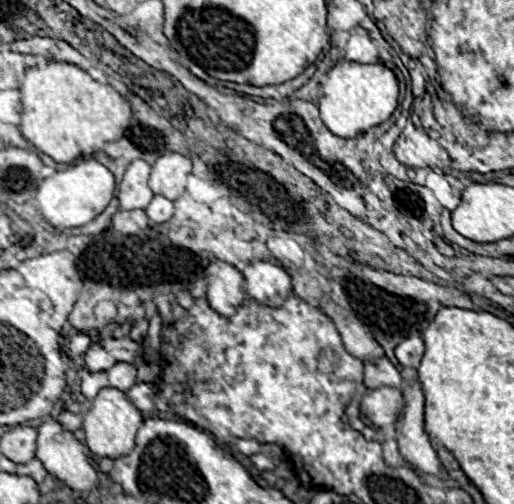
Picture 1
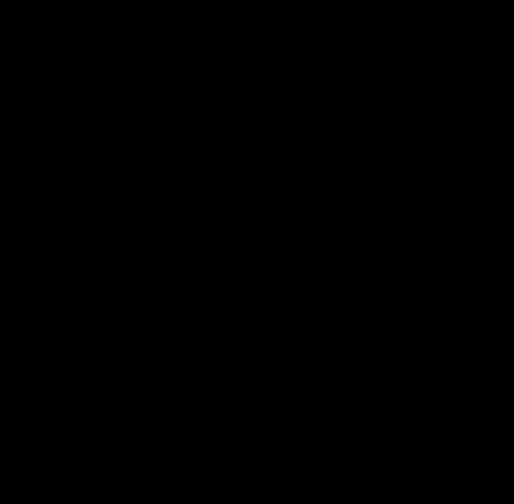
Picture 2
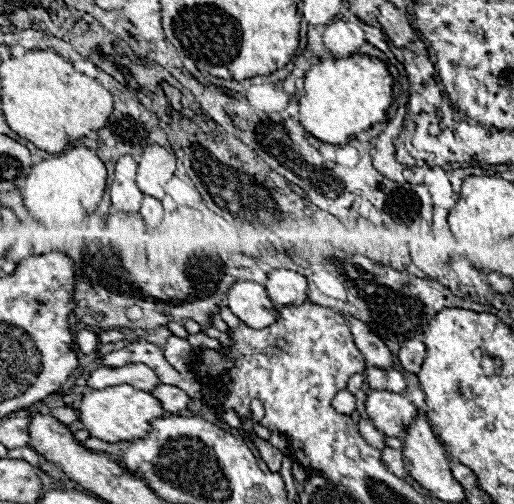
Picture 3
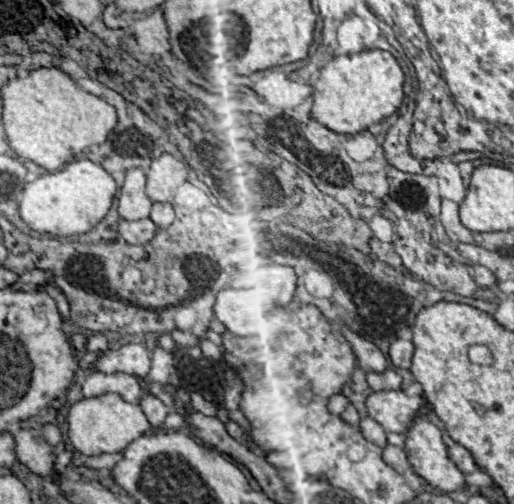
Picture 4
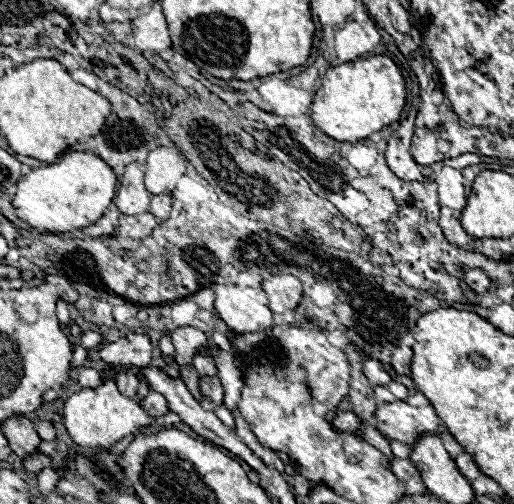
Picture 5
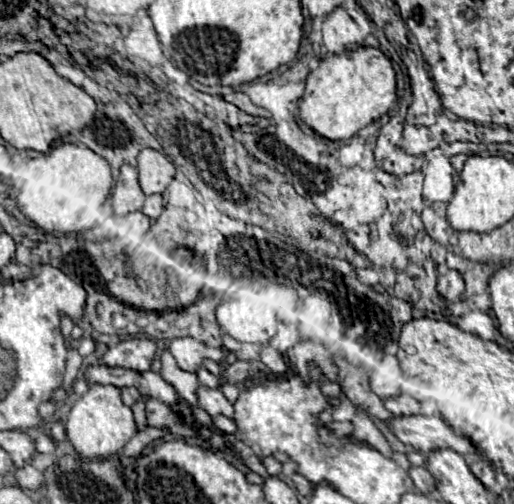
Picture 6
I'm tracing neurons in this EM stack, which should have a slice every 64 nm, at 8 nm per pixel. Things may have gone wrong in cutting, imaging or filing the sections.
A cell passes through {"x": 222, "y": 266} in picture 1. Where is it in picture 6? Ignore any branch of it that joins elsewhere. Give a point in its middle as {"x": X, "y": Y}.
{"x": 244, "y": 320}

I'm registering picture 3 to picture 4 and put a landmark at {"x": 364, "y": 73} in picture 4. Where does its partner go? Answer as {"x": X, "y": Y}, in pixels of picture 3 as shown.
{"x": 348, "y": 80}

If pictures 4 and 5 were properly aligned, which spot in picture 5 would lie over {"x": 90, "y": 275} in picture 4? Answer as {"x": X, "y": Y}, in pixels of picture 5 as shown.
{"x": 89, "y": 268}

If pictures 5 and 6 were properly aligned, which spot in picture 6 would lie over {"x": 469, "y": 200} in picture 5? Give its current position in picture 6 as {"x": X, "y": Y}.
{"x": 456, "y": 189}

